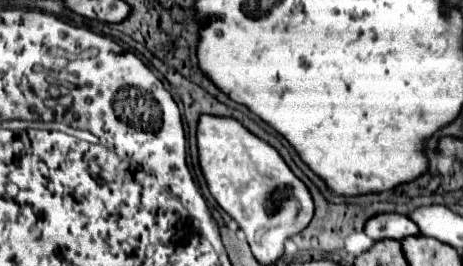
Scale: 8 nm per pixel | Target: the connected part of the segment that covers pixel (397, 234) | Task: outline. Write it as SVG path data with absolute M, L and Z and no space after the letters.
M384 212L384 214L376 214L368 218L364 224L364 232L372 240L382 240L382 238L402 240L406 236L420 234L418 226L414 226L414 222L408 216L394 214L394 212Z

